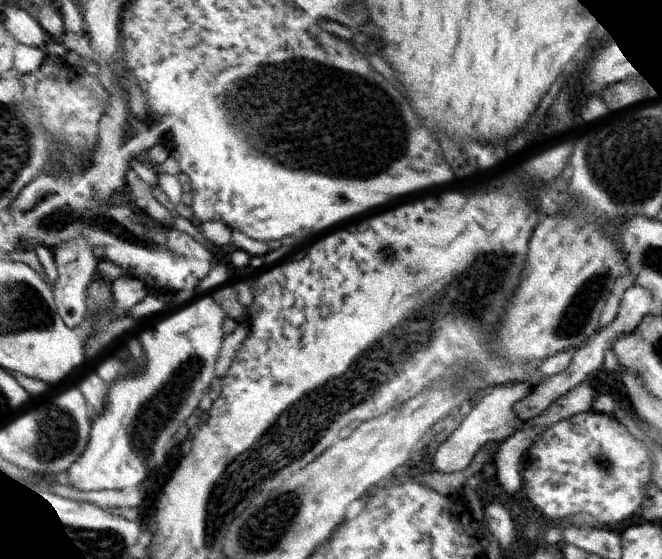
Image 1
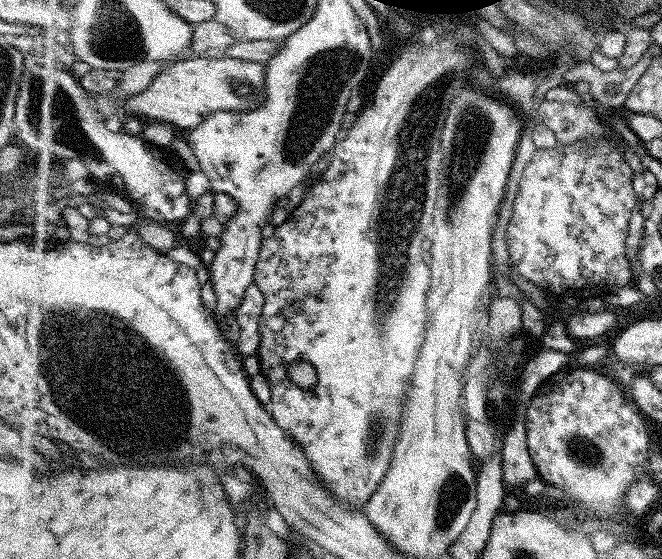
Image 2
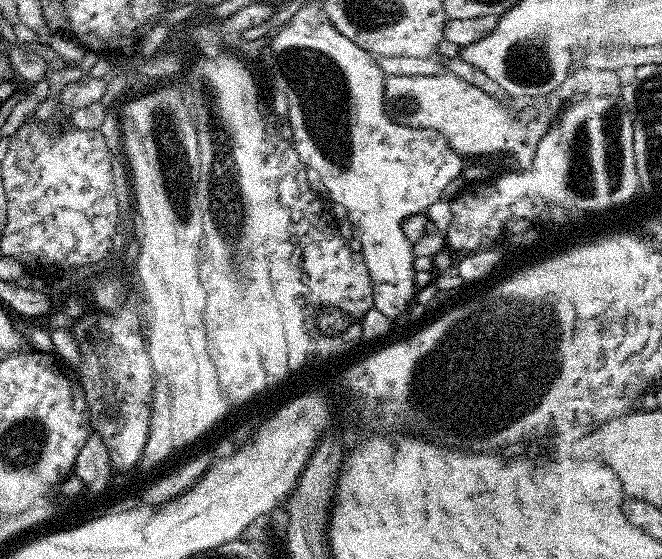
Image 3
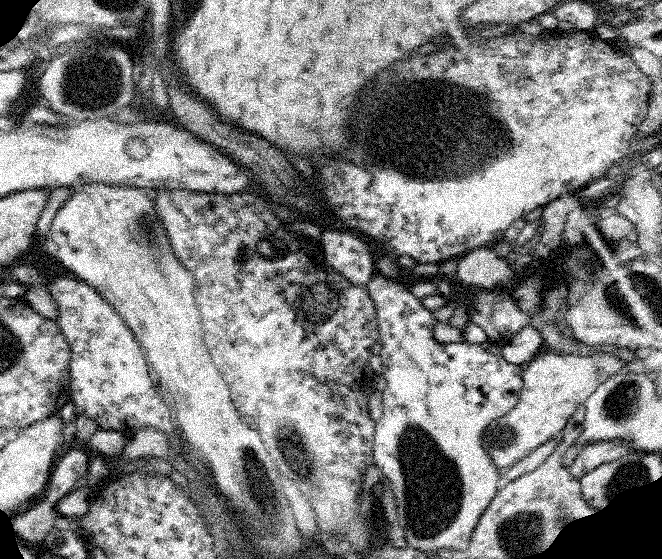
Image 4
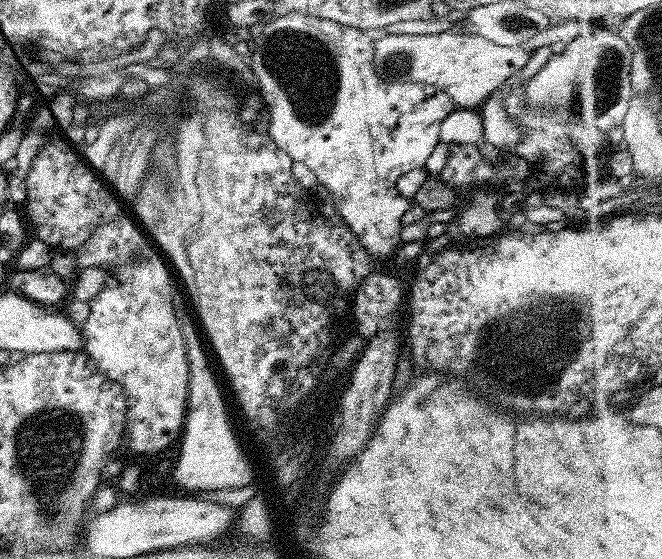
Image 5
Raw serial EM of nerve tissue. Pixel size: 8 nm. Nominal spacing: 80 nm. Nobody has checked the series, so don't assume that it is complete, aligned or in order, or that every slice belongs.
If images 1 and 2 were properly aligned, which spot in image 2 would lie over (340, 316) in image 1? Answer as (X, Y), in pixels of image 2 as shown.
(324, 301)

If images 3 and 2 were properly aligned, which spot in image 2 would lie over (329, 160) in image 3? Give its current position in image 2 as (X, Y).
(308, 152)

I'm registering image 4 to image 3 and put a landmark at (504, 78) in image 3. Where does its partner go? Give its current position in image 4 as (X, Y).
(595, 404)

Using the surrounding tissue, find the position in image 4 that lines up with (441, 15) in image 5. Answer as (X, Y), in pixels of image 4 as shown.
(568, 450)

